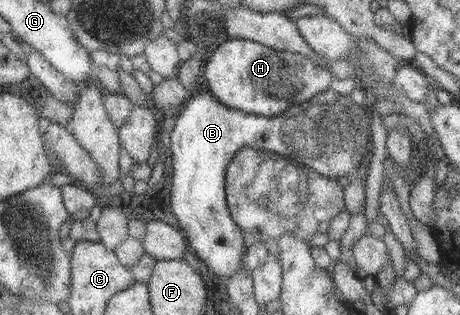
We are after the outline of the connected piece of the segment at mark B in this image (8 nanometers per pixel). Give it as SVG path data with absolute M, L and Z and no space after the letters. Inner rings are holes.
M201 88L194 96L189 96L171 132L171 151L173 177L171 188L172 213L176 215L192 253L204 261L209 269L218 276L234 275L246 266L244 236L232 219L225 193L225 179L228 164L243 147L266 150L291 158L299 165L309 166L324 177L338 180L341 177L356 175L366 155L373 151L370 145L371 113L369 104L355 104L348 95L341 95L328 88L308 101L301 101L277 116L246 113L223 104L206 88Z

